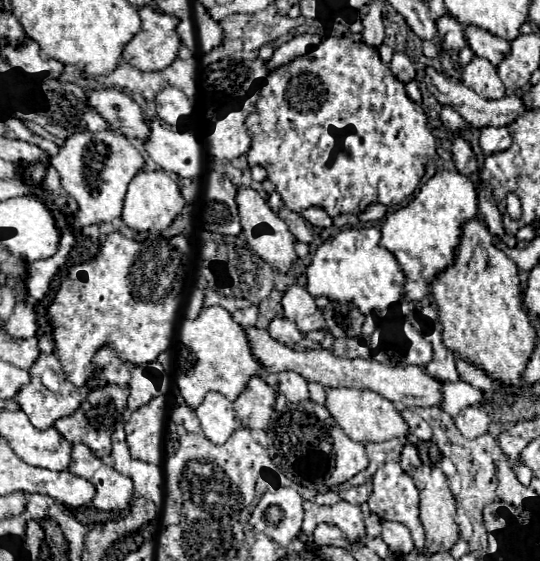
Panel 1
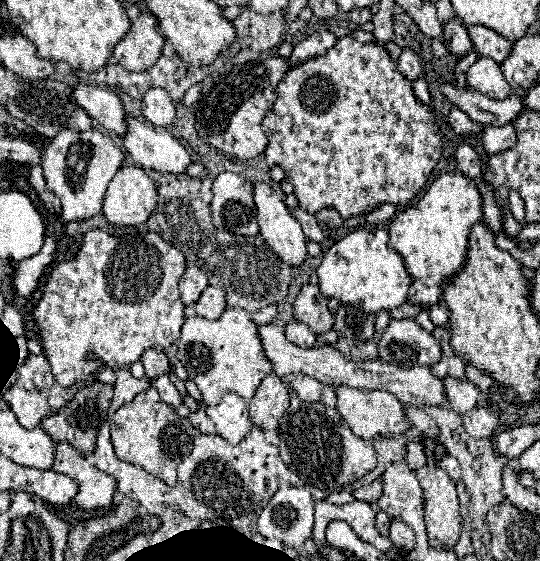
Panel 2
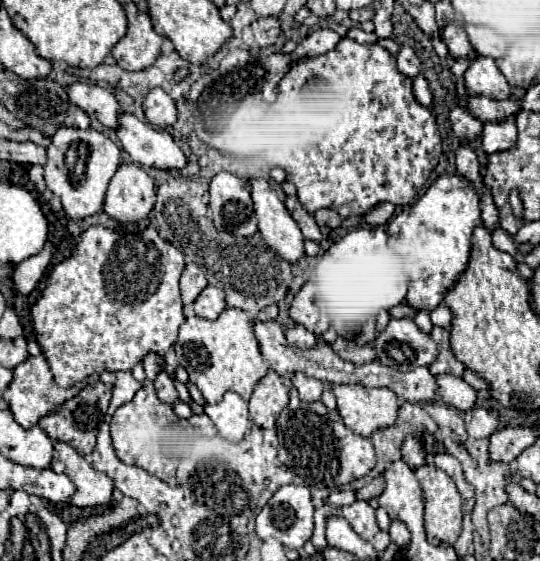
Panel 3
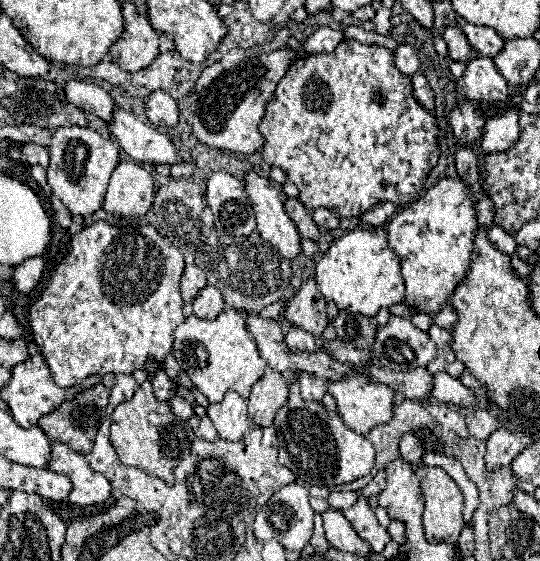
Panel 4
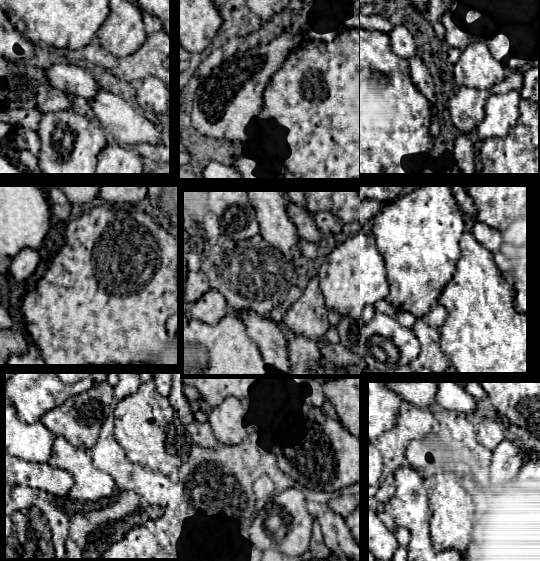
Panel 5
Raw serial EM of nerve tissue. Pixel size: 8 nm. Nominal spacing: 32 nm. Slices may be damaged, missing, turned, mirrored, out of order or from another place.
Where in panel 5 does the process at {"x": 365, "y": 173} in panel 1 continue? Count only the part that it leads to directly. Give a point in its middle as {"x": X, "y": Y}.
{"x": 343, "y": 115}

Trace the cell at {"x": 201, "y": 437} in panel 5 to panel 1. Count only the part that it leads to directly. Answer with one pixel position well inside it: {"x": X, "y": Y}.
{"x": 183, "y": 415}

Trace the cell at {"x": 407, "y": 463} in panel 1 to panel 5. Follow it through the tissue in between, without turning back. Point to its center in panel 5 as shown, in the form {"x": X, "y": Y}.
{"x": 418, "y": 454}

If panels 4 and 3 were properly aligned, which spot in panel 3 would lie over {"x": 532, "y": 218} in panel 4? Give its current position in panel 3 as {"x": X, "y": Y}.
{"x": 532, "y": 218}

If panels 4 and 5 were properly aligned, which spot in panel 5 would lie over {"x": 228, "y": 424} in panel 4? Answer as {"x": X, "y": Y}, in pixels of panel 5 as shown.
{"x": 227, "y": 429}

